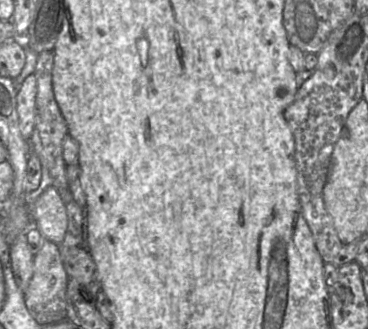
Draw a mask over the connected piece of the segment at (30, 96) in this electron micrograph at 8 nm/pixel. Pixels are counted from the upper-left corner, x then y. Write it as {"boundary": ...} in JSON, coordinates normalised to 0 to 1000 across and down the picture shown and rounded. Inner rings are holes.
{"boundary":[[[87,222],[63,246],[46,277],[46,343],[57,410],[79,429],[95,389],[101,246]]]}

